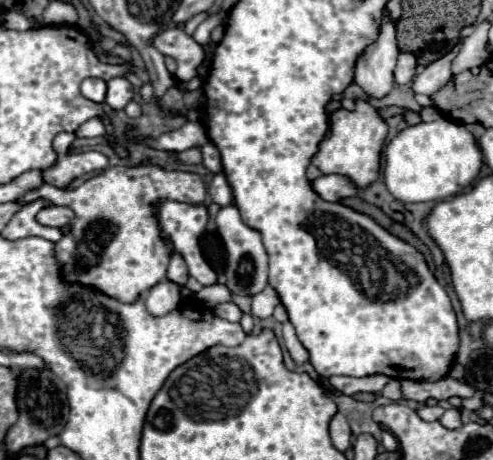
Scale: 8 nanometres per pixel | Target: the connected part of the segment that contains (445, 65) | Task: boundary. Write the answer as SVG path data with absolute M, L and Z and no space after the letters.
M461 41L455 43L445 55L441 55L437 61L433 61L431 65L427 65L415 79L413 79L413 91L415 93L423 93L423 95L433 95L435 91L439 91L451 77L451 61L457 57L461 49Z

